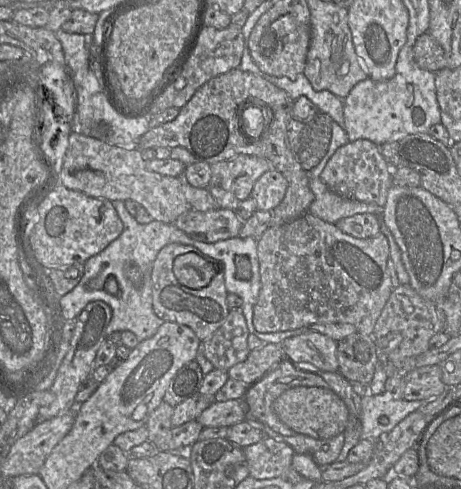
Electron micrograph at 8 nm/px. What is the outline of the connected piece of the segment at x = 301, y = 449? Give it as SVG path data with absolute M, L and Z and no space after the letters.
M256 419L245 420L263 431L265 437L288 444L297 454L312 457L320 467L336 462L344 444L343 433L329 439L315 439L299 433L295 433L293 436L283 436Z

